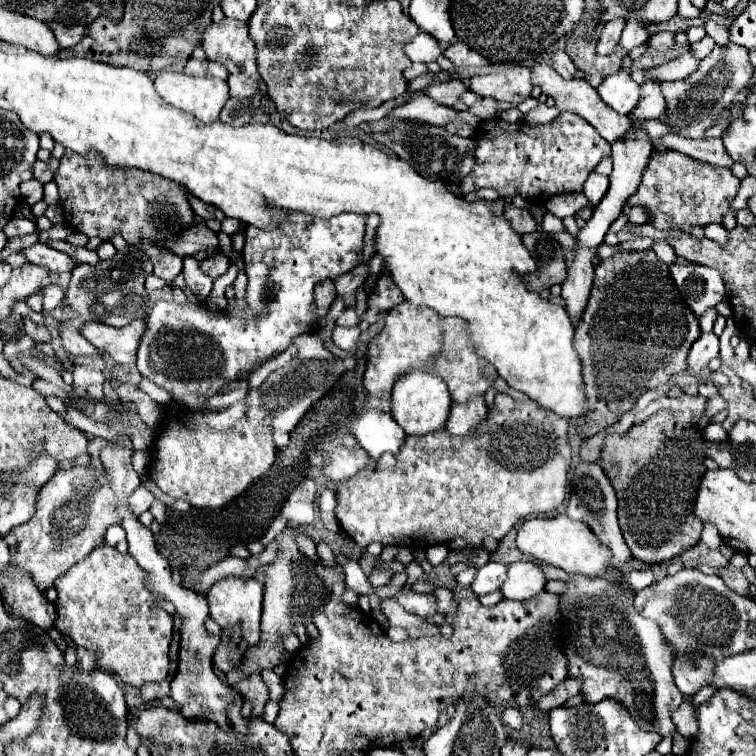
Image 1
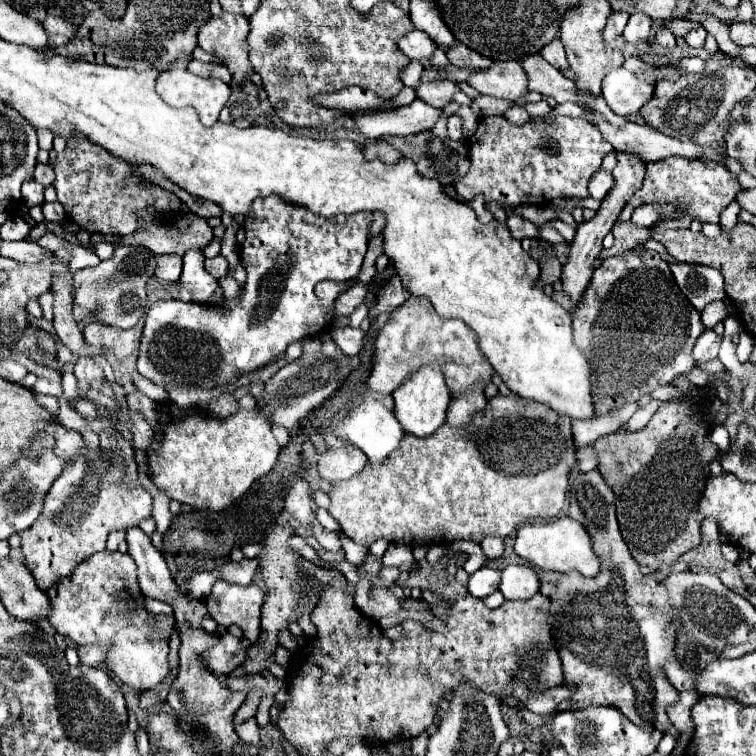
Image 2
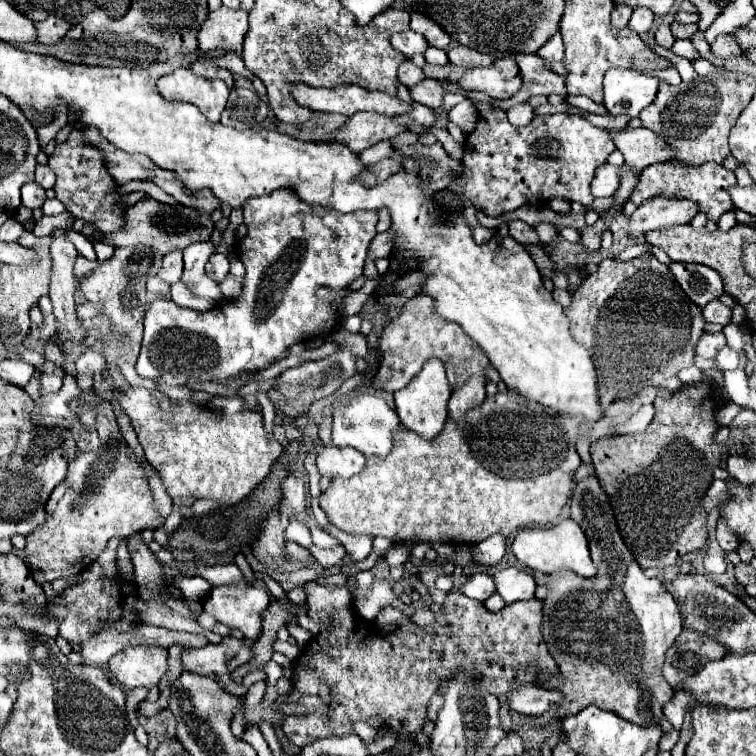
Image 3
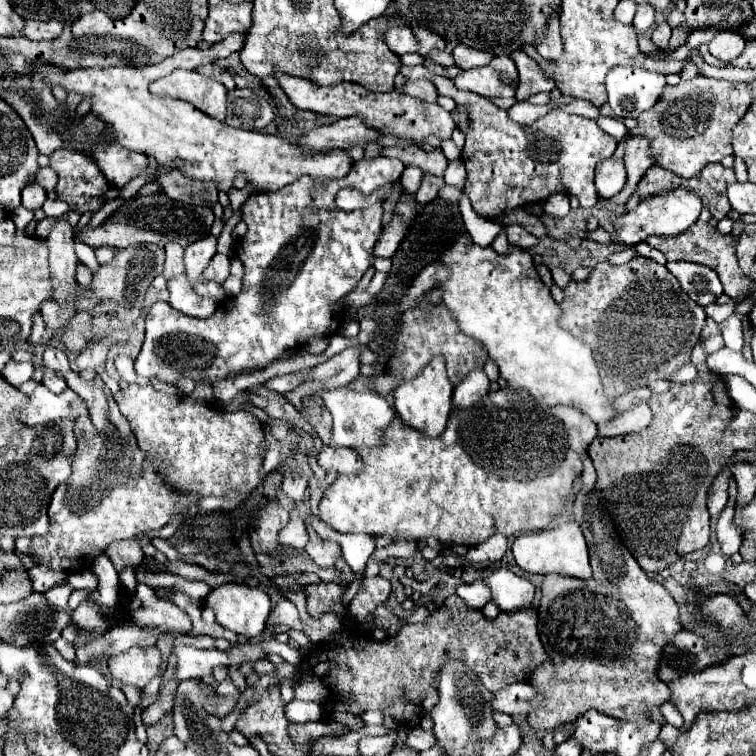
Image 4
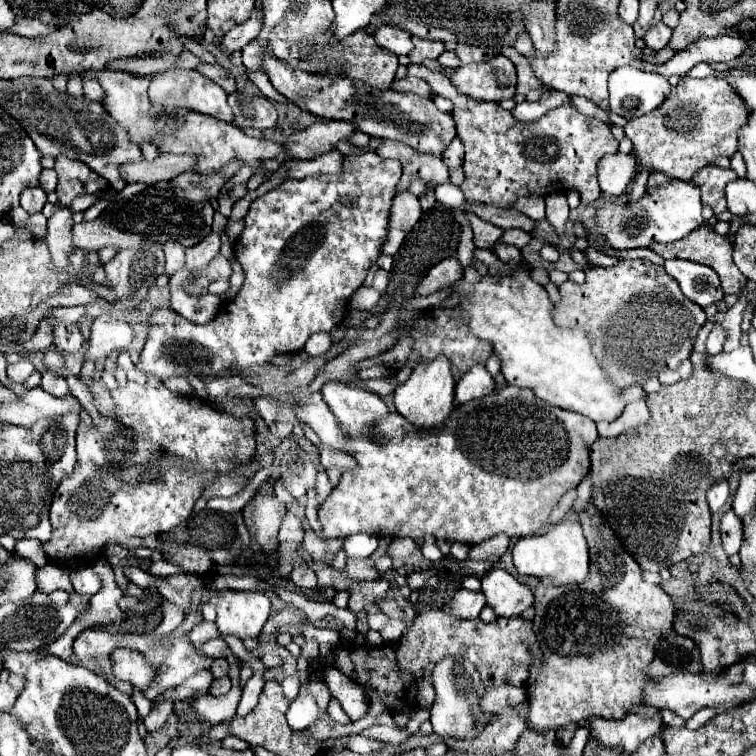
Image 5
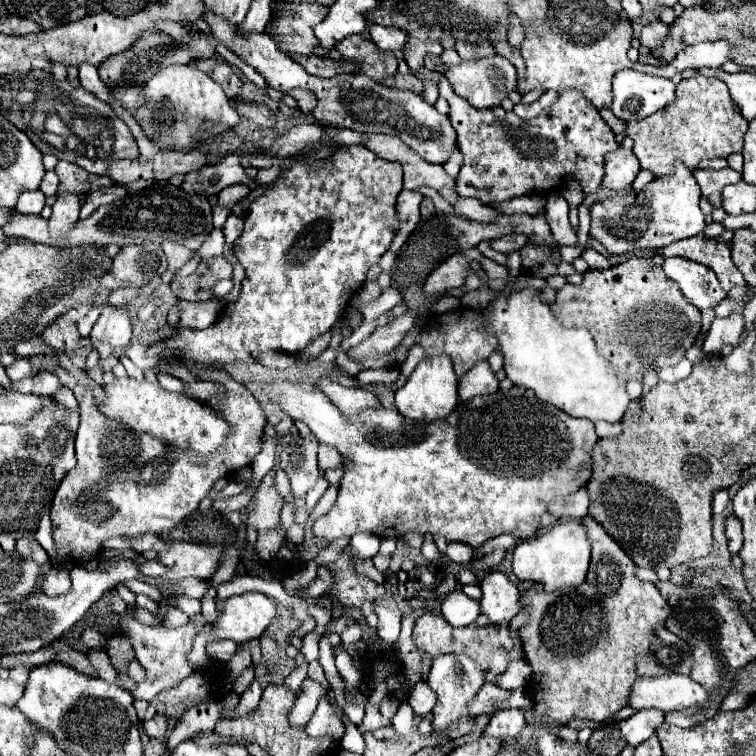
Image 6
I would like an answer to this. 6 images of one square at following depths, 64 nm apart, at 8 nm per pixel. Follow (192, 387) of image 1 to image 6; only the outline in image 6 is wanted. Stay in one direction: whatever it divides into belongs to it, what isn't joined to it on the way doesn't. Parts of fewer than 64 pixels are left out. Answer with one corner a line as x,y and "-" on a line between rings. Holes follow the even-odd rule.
340,146
334,154
332,154
332,168
330,166
322,166
322,162
296,162
292,164
290,170
284,172
284,176
278,180
278,186
266,190
266,194
262,194
258,200
254,200
248,208
248,214
244,216
244,232
242,236
234,242
234,254
238,258
238,262
246,268
246,278
242,280
242,290
240,290
240,296
236,300
236,304
226,304
220,312
220,318
216,320
216,324
208,326
208,328
202,328
202,330
192,330
192,328
172,328
172,334
164,340
158,340
154,342
150,348
148,348
148,356
158,356
160,362
166,362
166,360
172,360
176,362
178,366
186,366
186,368
194,368
194,366
226,366
226,364
232,364
232,362
244,362
244,364
250,364
250,362
258,362
256,360
256,354
264,354
264,352
270,352
270,350
276,350
276,352
286,352
286,354
300,354
316,336
328,332
336,320
342,318
350,298
362,288
362,282
366,280
366,272
370,270
370,266
378,264
380,262
380,256
388,250
392,238
394,238
394,232
398,230
398,218
396,218
396,198
398,198
398,192
402,190
402,168
398,162
388,162
388,160
382,160
378,156
374,156
372,150
364,148
364,146

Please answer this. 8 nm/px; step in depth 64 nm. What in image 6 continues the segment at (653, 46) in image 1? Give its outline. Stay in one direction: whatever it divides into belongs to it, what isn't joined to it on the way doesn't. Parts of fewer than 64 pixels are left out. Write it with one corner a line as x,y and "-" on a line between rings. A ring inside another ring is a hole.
660,20
658,22
650,22
648,26
644,26
644,30
640,34
640,44
642,46
648,46
650,50
652,48
658,48
666,40
668,30
670,30
670,26
664,24
664,22
660,22

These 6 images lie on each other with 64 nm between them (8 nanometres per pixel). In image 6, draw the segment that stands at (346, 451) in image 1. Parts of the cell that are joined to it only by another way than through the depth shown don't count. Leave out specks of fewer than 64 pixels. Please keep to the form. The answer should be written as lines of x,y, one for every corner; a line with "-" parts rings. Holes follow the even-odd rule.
320,444
318,448
318,466
322,470
328,470
328,468
338,468
344,464
344,456
334,450
332,446
326,446
326,444

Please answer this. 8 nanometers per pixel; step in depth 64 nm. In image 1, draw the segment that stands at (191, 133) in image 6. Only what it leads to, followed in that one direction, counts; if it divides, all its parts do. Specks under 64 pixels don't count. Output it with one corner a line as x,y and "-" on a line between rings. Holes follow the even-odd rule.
160,72
156,92
172,106
194,114
204,124
216,122
226,104
228,84
220,78
196,78
182,72

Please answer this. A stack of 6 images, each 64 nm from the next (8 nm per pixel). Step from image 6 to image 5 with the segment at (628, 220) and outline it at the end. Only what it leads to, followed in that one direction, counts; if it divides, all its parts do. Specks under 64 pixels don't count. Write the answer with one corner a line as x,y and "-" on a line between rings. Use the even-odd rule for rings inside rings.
672,180
664,186
648,190
638,202
620,204
606,204
598,208
596,224
598,232
610,242
614,250
628,250
638,246
650,246
650,242
676,242
690,234
694,228
702,224
702,202
700,192
694,182
686,180

